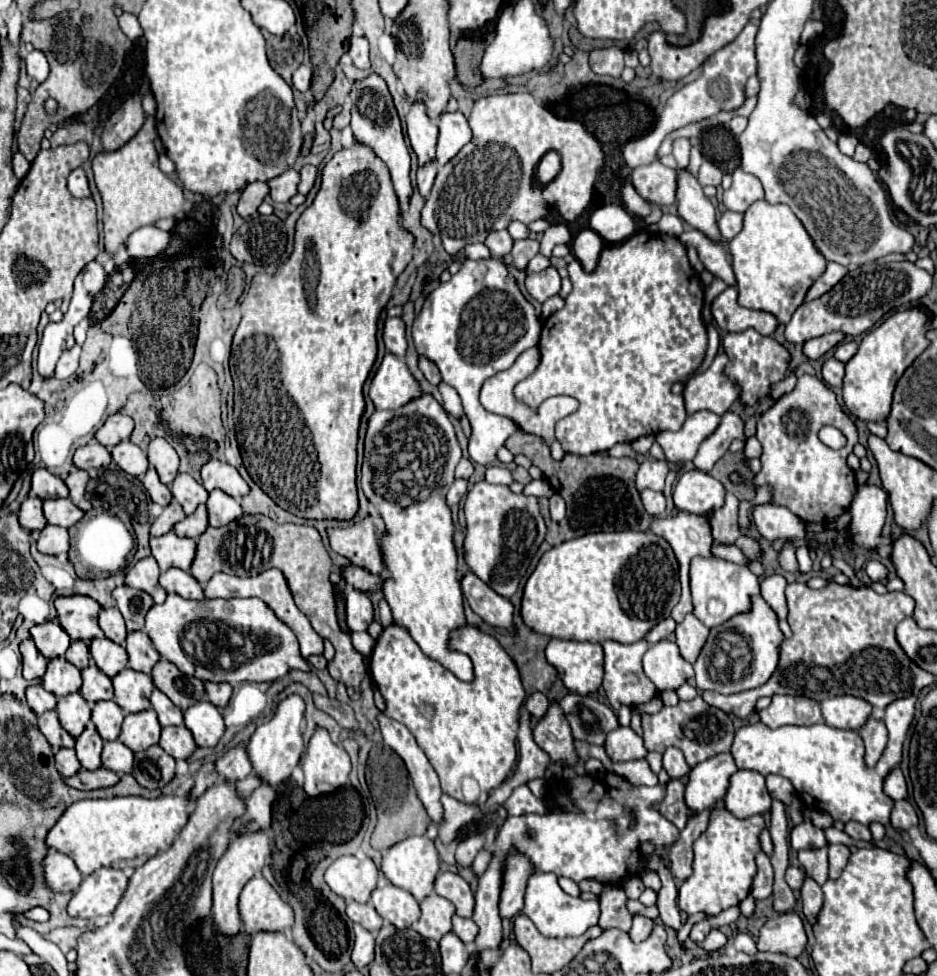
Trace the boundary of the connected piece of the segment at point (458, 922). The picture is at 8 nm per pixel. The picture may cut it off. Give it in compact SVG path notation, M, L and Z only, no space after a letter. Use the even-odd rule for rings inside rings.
M454 916L452 918L452 932L466 944L466 946L470 946L472 942L474 942L474 938L476 938L476 934L478 934L478 926L472 922L472 920L468 920L468 918L462 918L462 916Z

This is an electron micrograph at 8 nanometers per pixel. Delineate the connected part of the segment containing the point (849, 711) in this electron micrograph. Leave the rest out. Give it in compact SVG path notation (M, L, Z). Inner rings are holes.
M834 696L820 702L822 716L828 726L842 730L856 730L864 726L872 706L856 696Z

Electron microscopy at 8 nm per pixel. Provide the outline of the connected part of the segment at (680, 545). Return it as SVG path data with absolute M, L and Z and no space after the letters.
M680 512L678 516L674 518L660 518L660 520L654 520L650 530L656 534L656 536L662 536L674 550L676 554L676 560L678 560L678 574L680 574L680 584L682 584L682 598L680 602L672 608L672 618L676 622L682 622L682 618L692 612L692 600L690 600L690 588L688 588L688 568L690 568L690 562L692 558L700 556L700 558L710 558L710 544L712 544L712 536L710 536L710 524L706 518L700 518L700 516L694 516L690 512Z

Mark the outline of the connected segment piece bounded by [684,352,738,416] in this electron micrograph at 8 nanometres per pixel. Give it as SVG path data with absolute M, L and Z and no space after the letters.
M720 352L704 374L698 374L688 380L684 388L684 404L688 416L698 410L710 410L722 416L732 408L738 398L738 388L722 374L726 362L726 354Z

